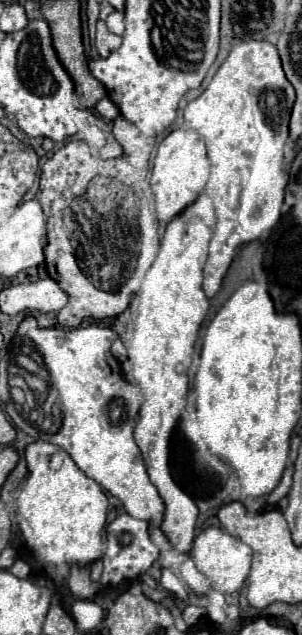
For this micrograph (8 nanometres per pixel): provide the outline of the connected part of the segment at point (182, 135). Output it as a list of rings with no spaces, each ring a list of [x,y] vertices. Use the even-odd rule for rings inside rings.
[[[186,129],[170,131],[158,145],[150,179],[152,191],[156,195],[156,211],[160,221],[168,223],[186,205],[190,205],[198,197],[198,193],[206,187],[208,175],[210,175],[210,163],[206,159],[206,145],[202,143],[202,135]]]

